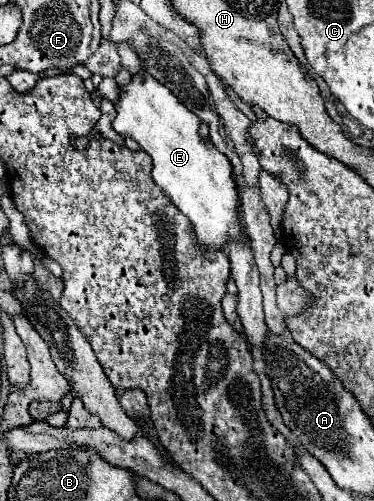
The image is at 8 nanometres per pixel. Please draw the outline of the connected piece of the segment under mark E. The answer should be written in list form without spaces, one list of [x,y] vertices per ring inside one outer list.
[[[140,72],[132,76],[132,80],[124,86],[120,86],[118,102],[116,106],[116,118],[112,120],[112,128],[122,136],[122,138],[132,138],[140,144],[144,152],[150,154],[154,168],[152,168],[152,178],[154,182],[170,196],[170,200],[180,208],[184,216],[194,224],[194,232],[198,240],[210,248],[224,248],[226,240],[232,236],[240,236],[240,224],[238,224],[238,192],[232,180],[232,164],[224,154],[208,140],[198,134],[200,128],[200,118],[190,112],[180,100],[164,88],[158,80],[148,76],[146,72]]]

